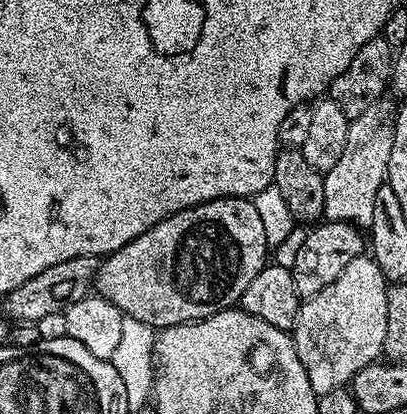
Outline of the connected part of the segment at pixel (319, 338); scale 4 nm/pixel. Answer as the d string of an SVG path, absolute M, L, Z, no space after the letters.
M374 257L353 259L329 287L317 291L299 306L293 330L297 359L307 372L317 395L344 388L366 365L380 360L385 341L387 276L377 267Z

